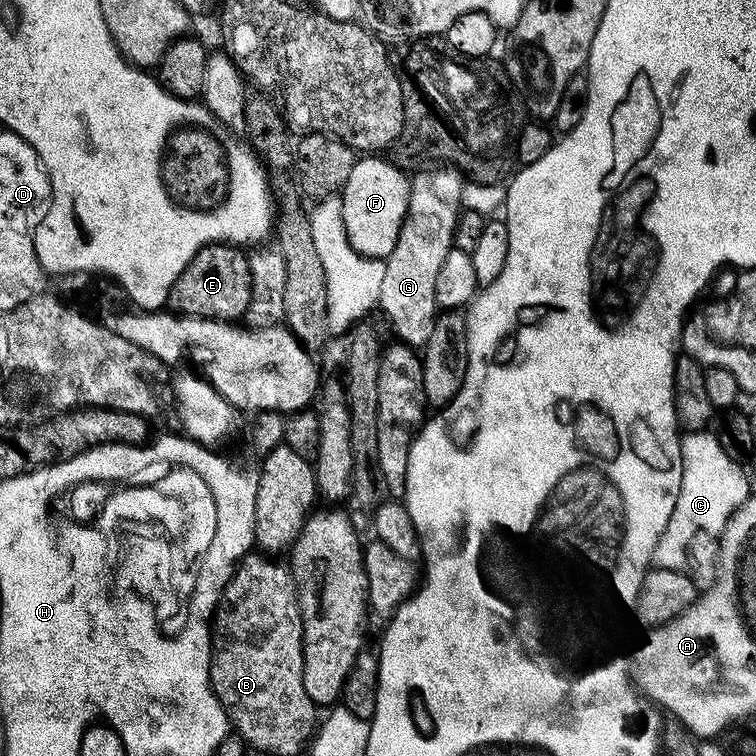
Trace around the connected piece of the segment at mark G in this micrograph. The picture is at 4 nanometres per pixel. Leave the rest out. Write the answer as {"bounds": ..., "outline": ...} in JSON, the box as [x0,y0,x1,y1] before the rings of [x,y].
{"bounds":[379,166,465,346],"outline":[[[452,166],[436,167],[440,168],[428,168],[411,177],[408,213],[398,234],[398,246],[394,246],[387,258],[386,278],[382,280],[379,307],[384,308],[390,319],[396,320],[399,339],[409,346],[427,345],[438,327],[434,282],[442,262],[446,262],[446,254],[454,246],[452,239],[464,198],[465,181],[461,173]]]}

